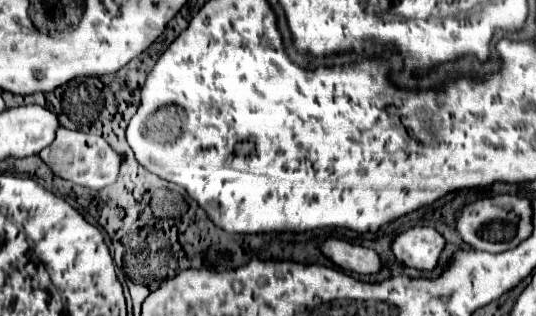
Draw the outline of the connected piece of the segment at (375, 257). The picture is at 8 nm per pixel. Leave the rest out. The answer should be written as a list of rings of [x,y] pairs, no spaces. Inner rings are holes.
[[[328,239],[322,245],[322,251],[342,269],[354,271],[358,275],[374,275],[382,269],[382,259],[376,251],[360,247],[360,245],[350,245],[340,239]]]

